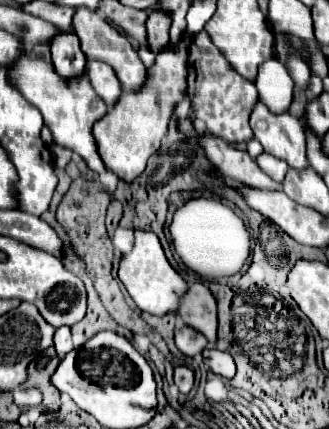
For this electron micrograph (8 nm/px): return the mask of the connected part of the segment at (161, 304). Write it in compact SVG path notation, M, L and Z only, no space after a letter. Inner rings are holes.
M134 230L134 238L136 238L134 248L122 254L118 266L118 278L122 280L128 294L142 312L156 316L164 316L166 312L176 312L176 302L186 292L184 278L170 266L160 246L160 240L152 230Z

